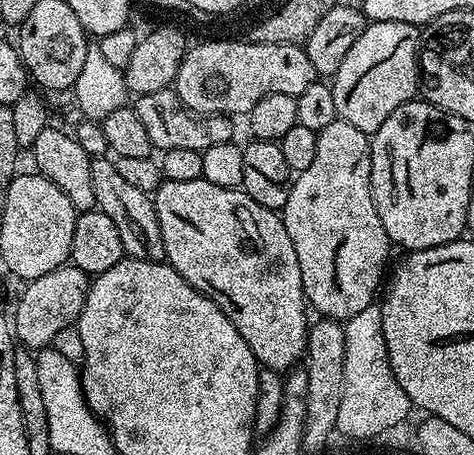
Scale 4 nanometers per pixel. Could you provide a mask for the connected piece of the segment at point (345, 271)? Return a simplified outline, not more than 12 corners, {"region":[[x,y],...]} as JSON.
{"region":[[337,119],[282,216],[304,300],[343,323],[390,242],[369,134]]}

